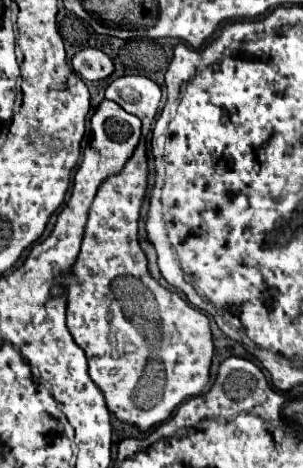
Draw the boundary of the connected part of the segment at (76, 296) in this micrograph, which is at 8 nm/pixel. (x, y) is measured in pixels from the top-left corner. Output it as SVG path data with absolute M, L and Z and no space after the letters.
M122 76L116 78L106 88L106 98L122 106L126 112L142 120L142 138L122 172L106 178L88 212L88 222L84 226L84 238L80 254L70 270L70 276L56 278L52 286L52 296L58 298L66 294L66 326L74 342L86 352L90 378L102 390L110 412L124 424L136 426L140 432L148 432L152 426L168 420L178 404L186 398L196 396L204 390L210 380L210 366L214 356L210 322L204 312L190 306L176 292L160 286L148 272L148 260L138 244L138 218L140 206L144 202L146 180L148 180L148 160L146 160L146 136L158 112L162 100L162 90L156 82L146 76Z

